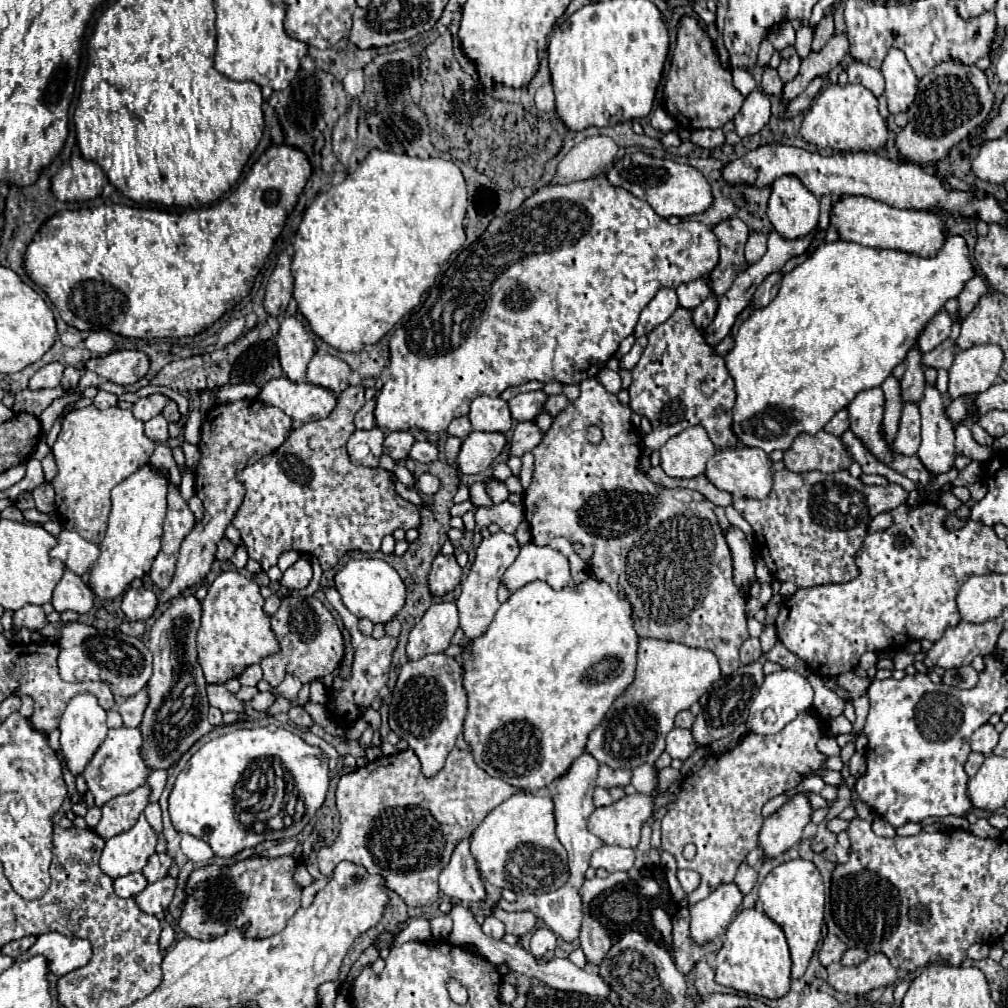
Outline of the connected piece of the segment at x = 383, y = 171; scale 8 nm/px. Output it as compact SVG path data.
M372 149L354 173L350 173L340 185L332 185L326 193L320 193L302 217L302 223L296 231L294 257L292 257L294 299L298 303L298 311L308 319L310 329L338 351L362 351L366 345L378 343L404 315L410 314L420 305L422 293L426 293L436 283L442 265L450 259L450 255L456 249L464 245L466 241L466 233L462 225L464 215L466 215L466 181L456 163L446 161L442 157L420 159L420 157L410 157L406 153L390 153L390 151Z

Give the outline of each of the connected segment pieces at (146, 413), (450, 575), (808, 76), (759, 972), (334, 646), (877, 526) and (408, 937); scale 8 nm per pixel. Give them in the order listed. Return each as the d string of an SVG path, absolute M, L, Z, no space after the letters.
M156 393L156 395L150 395L150 397L138 399L138 401L134 403L132 413L134 413L136 419L140 419L140 421L148 421L148 419L160 415L162 409L164 409L164 405L166 405L168 401L170 401L170 399L168 399L166 395Z
M436 555L430 569L430 593L446 595L460 585L462 567L456 563L454 555Z
M834 33L820 51L812 51L806 59L802 59L800 73L794 77L794 81L788 81L784 85L784 99L788 101L794 99L808 87L808 83L814 77L826 77L844 59L848 51L850 51L848 37L842 33Z
M756 907L742 909L726 929L722 949L718 951L716 983L750 995L778 999L790 989L790 965L790 949L780 925Z
M284 597L280 609L270 619L272 631L280 641L280 653L274 657L266 657L260 667L264 671L264 679L274 687L276 681L282 681L286 673L294 673L302 683L310 683L312 679L322 677L324 673L332 673L338 669L344 657L344 639L336 625L332 613L314 597Z
M880 513L880 515L876 515L876 517L870 521L868 529L870 529L870 531L884 531L884 529L888 529L890 525L892 525L890 513Z
M416 917L410 919L408 927L398 935L398 939L392 943L392 947L398 947L406 941L430 941L432 939L432 929L430 929L430 919Z

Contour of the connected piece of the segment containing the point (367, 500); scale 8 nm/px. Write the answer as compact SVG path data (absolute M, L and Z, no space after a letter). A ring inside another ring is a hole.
M348 387L338 395L336 409L320 421L304 423L292 429L290 437L270 455L262 457L254 465L248 465L238 473L238 481L244 483L246 495L232 519L232 525L242 533L244 547L248 557L258 561L264 571L276 565L278 557L284 551L298 551L306 555L316 555L322 563L322 569L332 569L348 551L374 553L380 549L380 543L386 535L392 535L396 529L416 529L420 525L420 511L410 501L402 499L394 491L394 483L386 469L368 469L352 465L346 453L346 443L354 433L354 415L366 403L364 387Z

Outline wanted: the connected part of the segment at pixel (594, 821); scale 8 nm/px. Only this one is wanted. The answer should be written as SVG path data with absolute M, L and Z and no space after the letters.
M626 795L620 801L598 807L588 819L588 829L600 837L606 845L636 849L640 843L640 831L654 815L654 795Z

